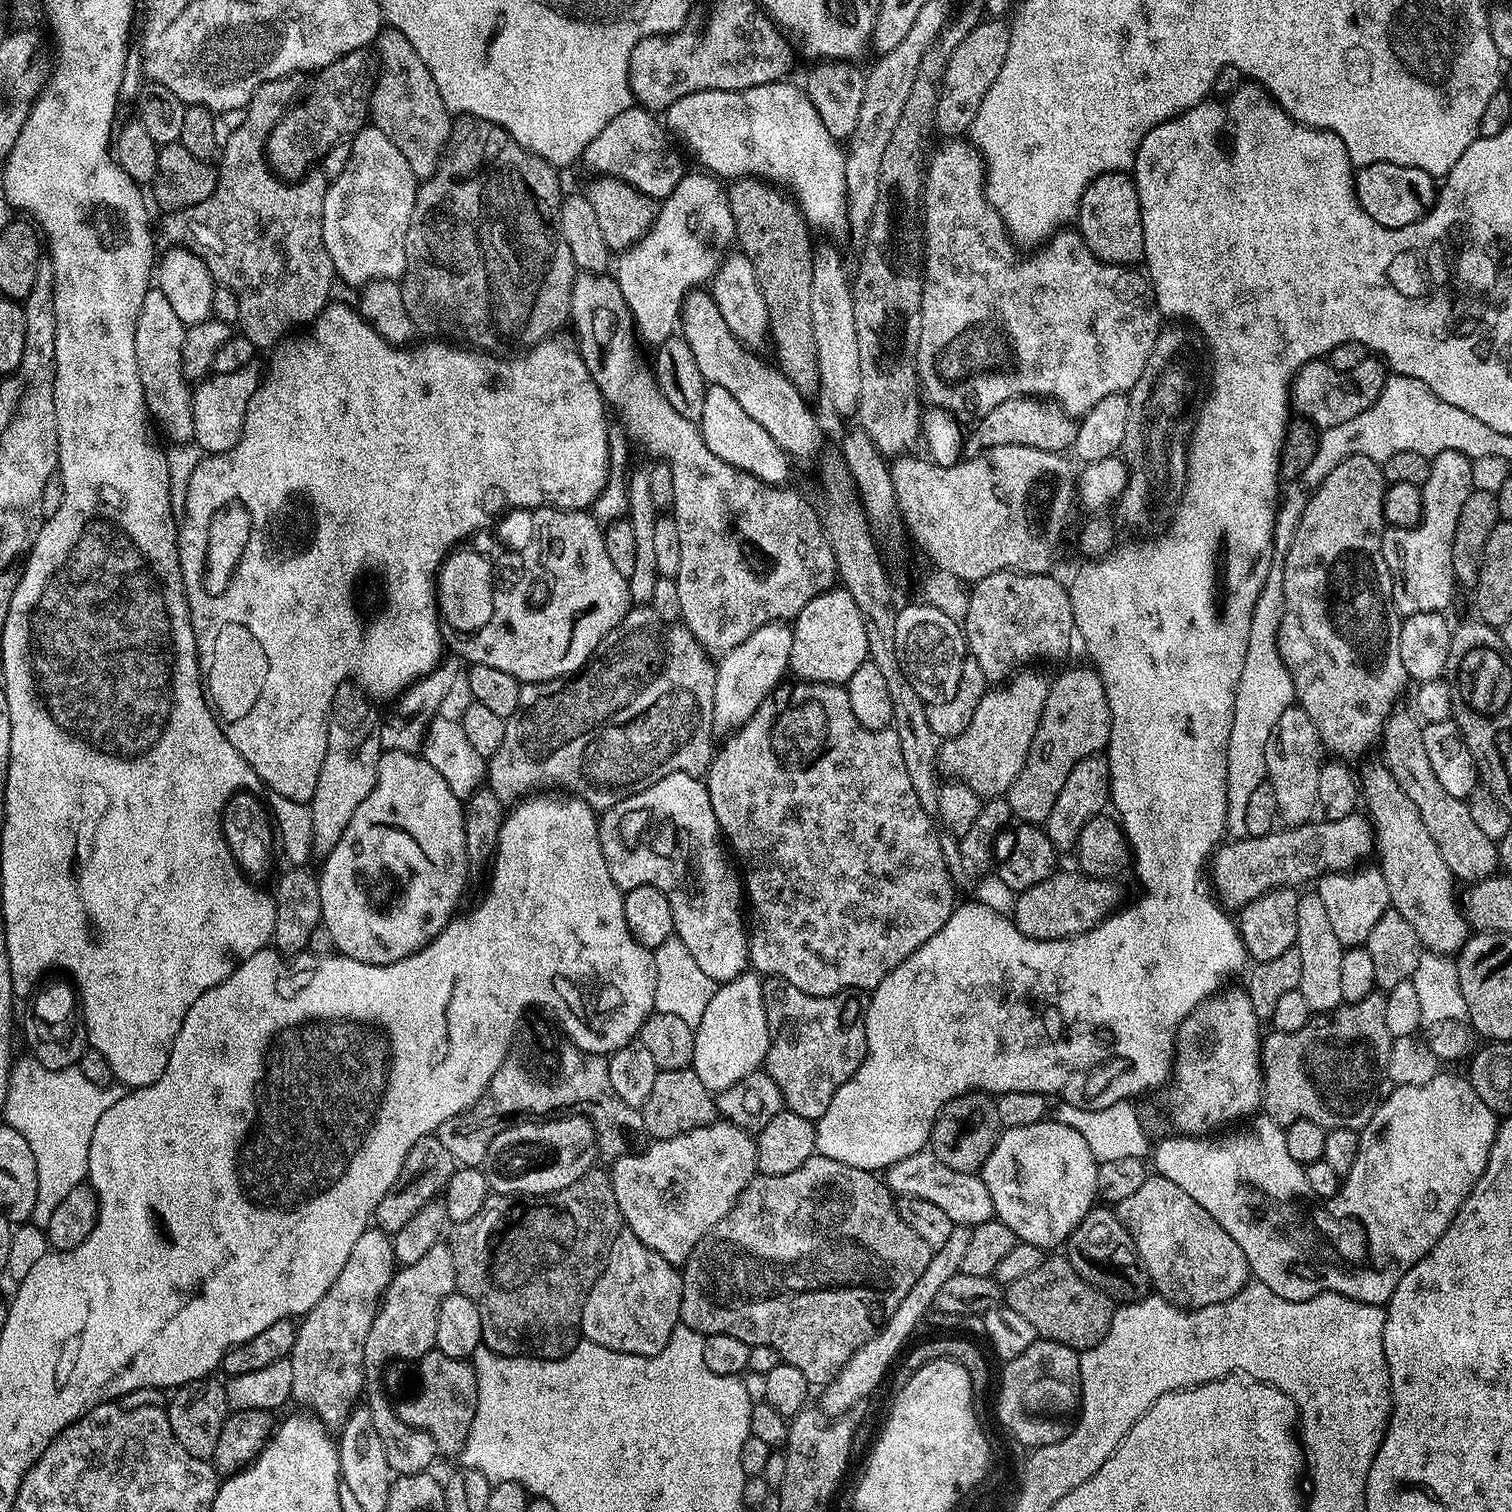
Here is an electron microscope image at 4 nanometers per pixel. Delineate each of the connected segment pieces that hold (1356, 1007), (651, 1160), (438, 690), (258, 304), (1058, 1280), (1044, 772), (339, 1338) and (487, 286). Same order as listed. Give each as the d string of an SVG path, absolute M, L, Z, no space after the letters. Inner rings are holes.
M1374 990L1372 991L1366 998L1362 998L1358 1002L1354 1002L1353 1004L1341 1004L1340 1007L1332 1009L1331 1012L1322 1012L1316 1015L1313 1015L1312 1019L1306 1022L1306 1026L1302 1026L1302 1030L1294 1030L1293 1032L1278 1032L1275 1030L1269 1031L1269 1036L1266 1035L1263 1037L1262 1040L1262 1047L1259 1049L1259 1058L1260 1063L1264 1070L1264 1099L1262 1101L1262 1108L1263 1111L1275 1122L1275 1124L1279 1124L1281 1126L1287 1126L1289 1124L1293 1124L1294 1122L1298 1122L1299 1120L1305 1120L1306 1122L1318 1122L1318 1126L1322 1126L1325 1130L1329 1128L1354 1128L1354 1129L1361 1129L1365 1128L1366 1125L1370 1122L1370 1118L1372 1117L1372 1113L1375 1112L1376 1106L1378 1103L1377 1097L1372 1097L1372 1095L1376 1092L1376 1083L1379 1082L1380 1078L1382 1080L1382 1070L1384 1070L1387 1066L1387 1058L1390 1054L1392 1041L1394 1037L1390 1034L1390 1030L1386 1030L1386 995L1383 991Z
M717 1118L712 1123L678 1134L674 1138L652 1140L645 1152L633 1150L611 1161L614 1198L618 1198L623 1223L643 1244L677 1266L683 1265L700 1239L734 1206L752 1177L757 1175L756 1141L753 1133Z
M437 666L429 676L424 677L423 680L416 681L407 692L399 697L401 716L392 716L388 720L388 725L385 726L384 732L380 736L380 746L385 752L415 752L421 751L420 747L424 744L422 755L425 760L430 762L434 770L442 775L446 780L446 784L450 786L454 794L461 800L472 795L477 788L481 787L486 776L487 761L486 758L478 754L474 746L467 741L466 732L462 729L459 719L452 718L436 718L432 722L432 715L443 706L448 700L448 695L452 692L452 687L456 684L456 672L452 668L444 668L445 666ZM429 732L430 736L424 742L424 735Z
M285 78L282 80L267 80L262 82L262 86L258 86L256 93L252 95L252 101L248 103L244 114L242 126L238 126L238 130L234 130L234 134L230 134L230 138L226 138L222 151L218 156L218 175L216 178L216 189L214 194L210 194L210 198L206 198L206 202L198 202L196 208L187 208L181 212L173 212L165 215L164 228L168 232L172 232L173 241L184 242L189 236L193 240L195 251L200 253L200 257L206 262L206 266L210 270L213 281L217 285L229 288L236 292L236 297L240 303L240 311L242 313L242 332L243 335L249 336L252 340L263 342L263 340L272 339L272 342L281 341L289 335L288 328L292 328L295 324L304 324L300 326L311 325L312 321L328 307L332 292L332 279L337 279L338 273L334 262L330 258L330 254L324 245L322 230L322 214L324 213L324 199L326 198L326 190L329 186L329 180L324 176L323 171L313 170L304 177L303 180L295 182L285 182L276 175L268 166L268 157L266 155L266 145L268 143L268 135L274 130L276 123L283 118L286 109L297 99L295 79Z
M1049 1255L1038 1266L1034 1266L1030 1274L1022 1274L1022 1278L1007 1285L1006 1304L1007 1307L1018 1310L1018 1314L1022 1314L1022 1318L1026 1318L1030 1326L1034 1326L1037 1337L1053 1340L1077 1350L1102 1342L1106 1330L1110 1330L1114 1311L1114 1304L1109 1296L1100 1288L1095 1288L1093 1284L1086 1282L1086 1278L1082 1278L1082 1274L1078 1274L1078 1270L1074 1270L1074 1266L1070 1266L1070 1262L1063 1255Z
M1068 668L1056 681L1053 679L1026 760L1006 791L1009 813L1017 821L1043 825L1054 810L1058 794L1062 794L1062 786L1066 786L1070 770L1087 756L1103 753L1111 729L1106 690L1095 668Z
M378 1226L365 1228L358 1242L354 1242L354 1250L350 1250L342 1274L334 1278L330 1290L326 1290L307 1316L299 1321L290 1357L294 1370L292 1400L313 1408L308 1410L325 1425L343 1425L350 1409L359 1401L356 1399L361 1399L366 1334L370 1334L376 1310L397 1268L392 1236Z
M465 116L455 121L452 129L452 136L448 140L448 147L444 149L444 155L440 157L440 165L436 168L436 173L434 173L433 176L427 177L427 179L417 187L416 205L412 211L410 226L406 230L406 238L404 239L406 254L408 255L408 270L404 273L402 283L400 284L400 289L402 290L402 302L410 314L413 325L415 325L419 331L421 328L424 332L432 332L428 334L435 334L440 338L451 338L453 341L463 342L465 345L471 346L473 349L482 352L500 354L503 353L503 348L516 348L512 350L520 350L525 346L539 344L540 341L549 339L553 334L559 333L556 331L558 331L564 323L566 325L569 323L570 313L572 311L572 287L576 281L578 269L574 260L574 254L570 252L570 246L566 246L566 238L562 238L562 234L560 233L560 201L562 199L562 191L560 192L560 180L556 176L559 176L557 169L553 168L551 164L547 164L540 156L528 152L502 126L498 126L489 120L480 120L476 116Z

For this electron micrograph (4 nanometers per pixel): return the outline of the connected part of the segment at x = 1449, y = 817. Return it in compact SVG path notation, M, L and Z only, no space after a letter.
M1393 711L1384 721L1383 763L1390 770L1390 774L1394 774L1398 786L1402 786L1406 798L1414 802L1418 814L1422 814L1426 830L1430 830L1432 839L1454 877L1462 882L1475 882L1495 875L1500 868L1497 843L1488 838L1474 822L1467 803L1454 798L1454 794L1450 794L1443 788L1442 782L1438 782L1438 777L1434 775L1434 766L1430 766L1430 757L1426 754L1426 742L1422 742L1424 729L1421 721L1411 711L1408 712Z

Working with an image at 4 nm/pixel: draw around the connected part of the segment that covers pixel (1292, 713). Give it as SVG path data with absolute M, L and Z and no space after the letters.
M1299 706L1287 708L1282 718L1278 718L1276 727L1278 743L1268 754L1268 780L1274 786L1274 794L1280 803L1278 816L1288 826L1306 824L1318 812L1318 774L1322 763L1320 735L1310 720L1310 714Z

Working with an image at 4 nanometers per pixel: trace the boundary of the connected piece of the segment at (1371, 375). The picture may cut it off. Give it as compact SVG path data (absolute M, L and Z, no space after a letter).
M1365 358L1354 370L1339 372L1328 365L1327 359L1311 360L1302 366L1292 382L1291 407L1297 417L1309 420L1317 429L1342 426L1350 418L1358 418L1380 397L1386 379L1386 364L1380 358Z

